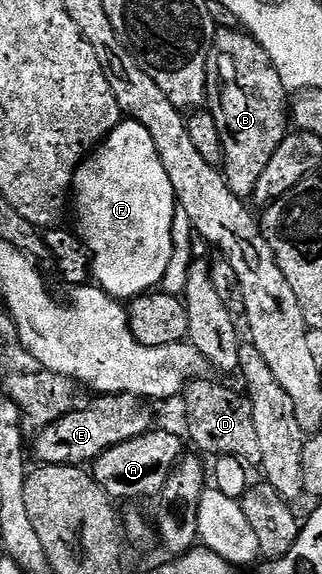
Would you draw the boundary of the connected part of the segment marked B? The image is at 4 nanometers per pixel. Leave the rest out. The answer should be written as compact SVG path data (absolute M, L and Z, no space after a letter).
M221 28L212 35L209 48L209 59L205 65L209 82L217 82L217 102L221 110L217 114L217 123L221 129L221 139L225 149L225 165L223 173L231 192L245 200L252 195L255 184L259 182L259 176L263 168L267 168L271 156L275 156L275 148L285 139L287 133L287 91L283 80L279 80L279 72L275 72L275 64L271 64L271 56L257 41L253 35L241 28Z

